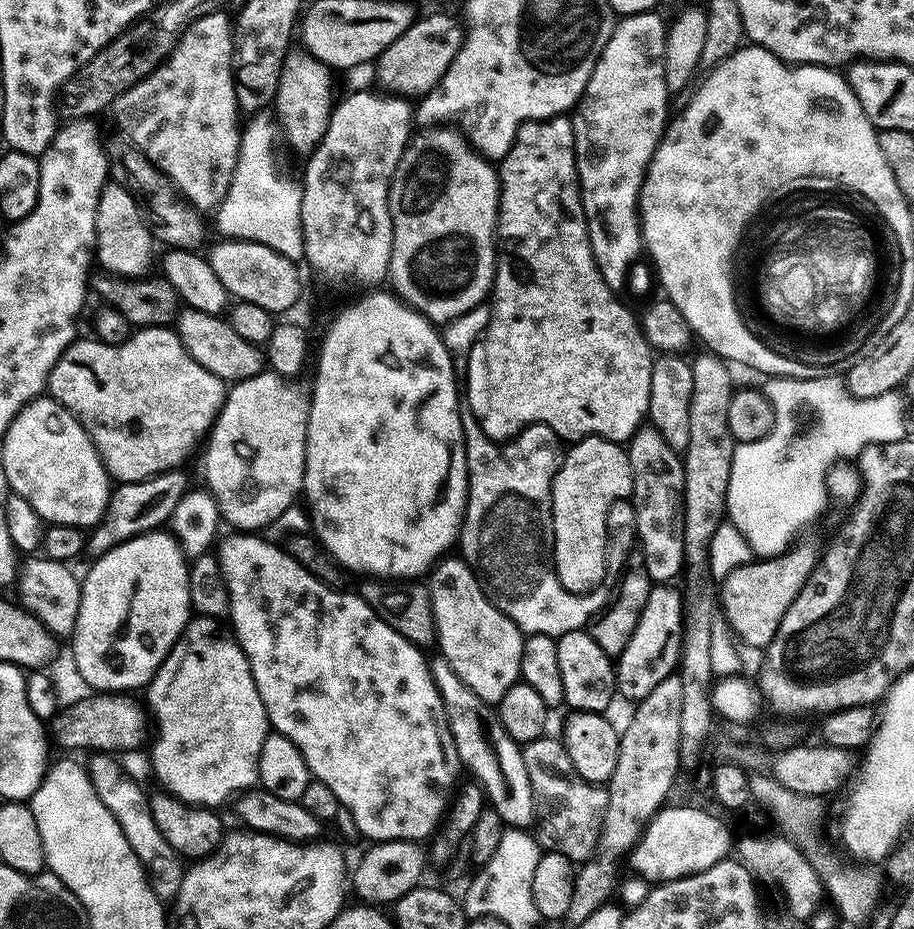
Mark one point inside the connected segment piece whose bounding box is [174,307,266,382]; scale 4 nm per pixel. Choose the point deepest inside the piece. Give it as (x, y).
(209, 339)

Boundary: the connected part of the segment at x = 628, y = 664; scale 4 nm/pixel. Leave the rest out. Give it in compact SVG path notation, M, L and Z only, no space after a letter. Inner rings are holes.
M653 585L639 615L626 649L616 660L617 693L631 702L638 702L658 683L673 675L679 667L683 652L683 595L673 585Z

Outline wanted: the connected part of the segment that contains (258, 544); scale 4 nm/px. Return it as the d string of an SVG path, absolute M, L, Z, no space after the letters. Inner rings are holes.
M239 530L231 534L233 536L228 536L225 540L223 537L218 544L218 559L230 594L230 621L232 620L230 628L250 662L250 674L254 674L254 686L258 686L262 706L266 706L269 725L278 734L290 738L294 746L298 746L302 758L306 758L311 779L320 780L326 786L330 786L340 806L346 807L353 815L356 832L364 835L368 842L381 840L424 842L424 839L427 841L441 827L450 807L450 797L458 784L456 775L462 772L460 755L448 725L442 694L438 694L438 686L432 677L429 657L416 645L402 638L402 634L398 634L394 626L386 626L386 622L382 622L376 611L355 591L348 592L349 590L332 588L324 584L310 570L300 565L279 543L260 534L249 534Z

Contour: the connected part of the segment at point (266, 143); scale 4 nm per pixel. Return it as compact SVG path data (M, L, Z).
M267 111L257 112L252 120L243 125L240 137L240 149L236 155L234 178L226 190L226 198L222 198L220 207L215 209L216 228L221 237L229 240L249 240L262 246L270 246L270 250L278 250L286 258L297 262L304 260L304 231L302 230L302 184L299 179L291 180L284 173L280 160L276 157L276 136L278 140L278 124Z

